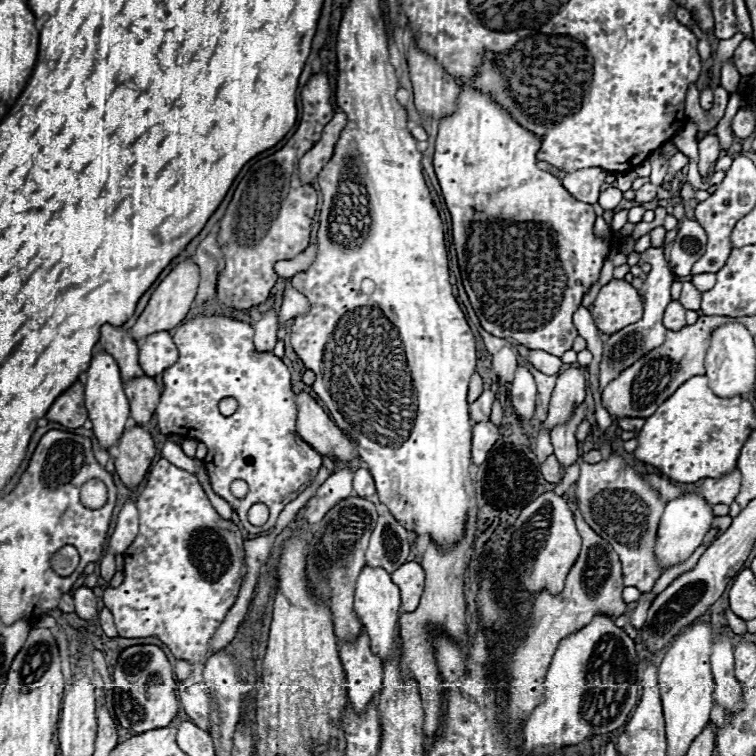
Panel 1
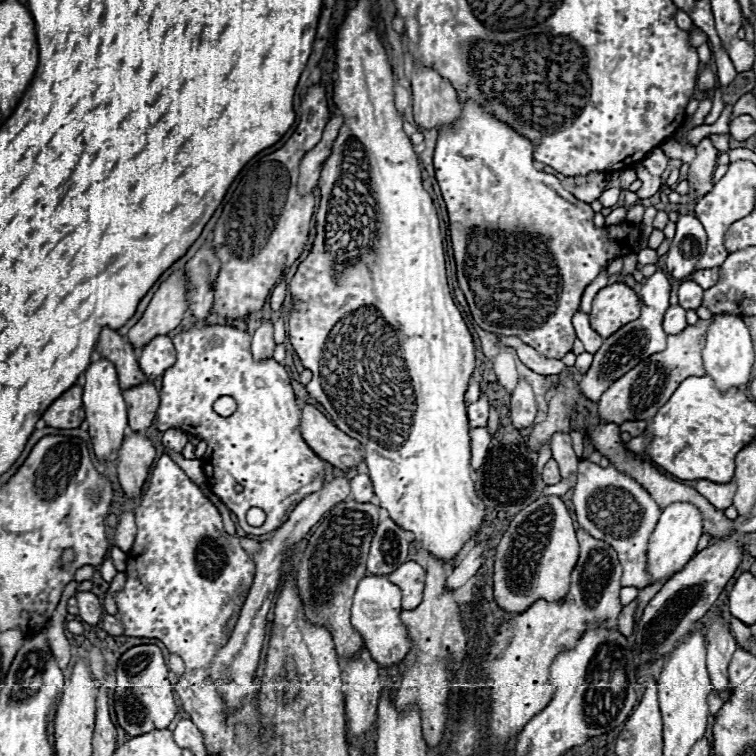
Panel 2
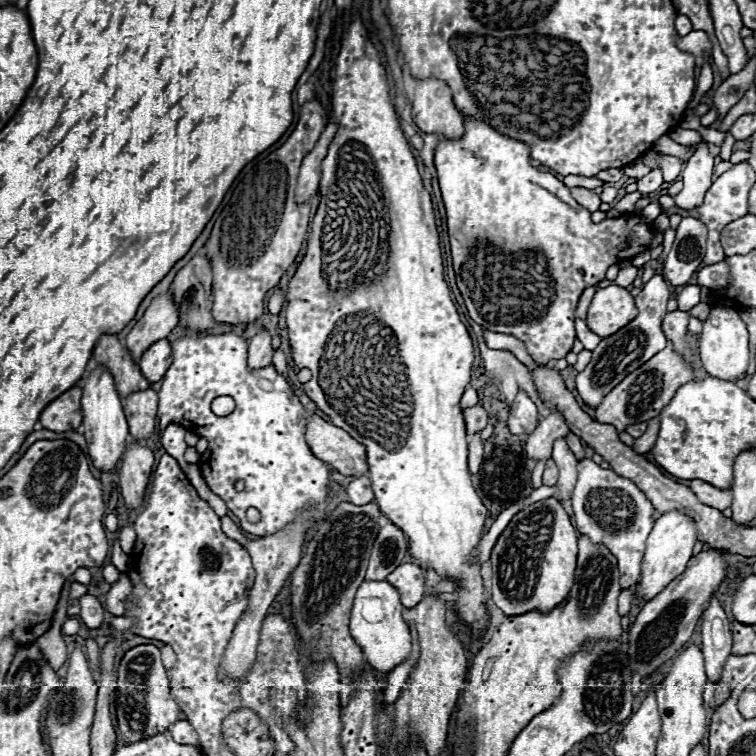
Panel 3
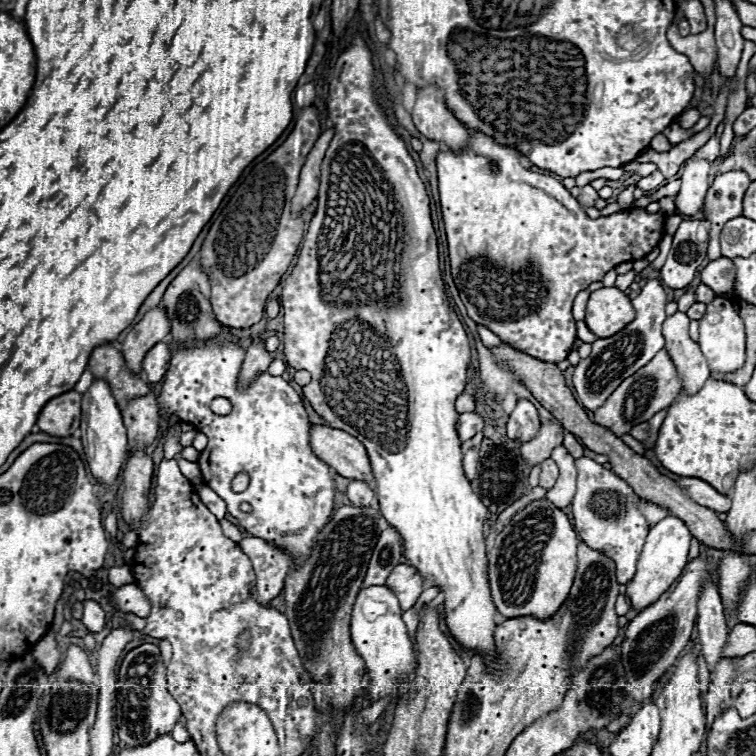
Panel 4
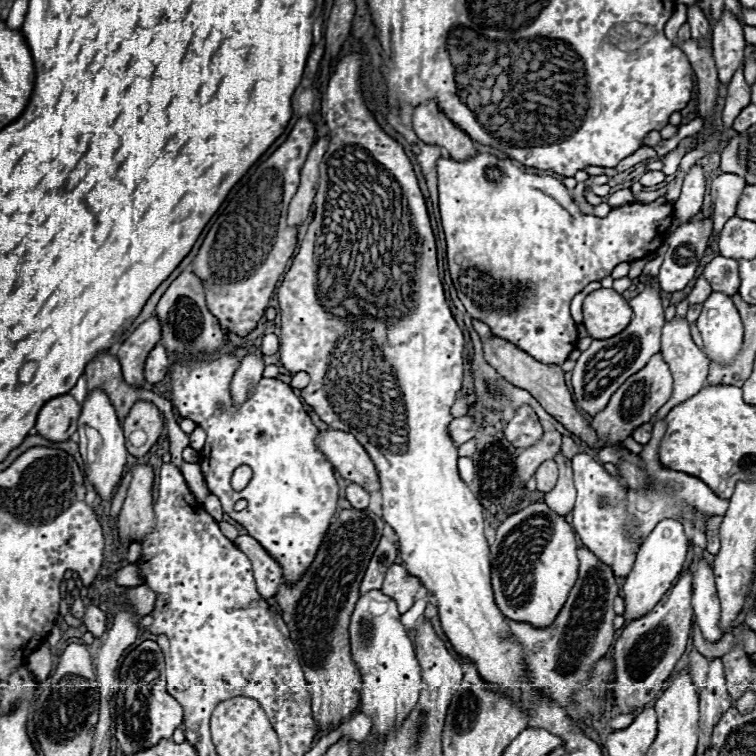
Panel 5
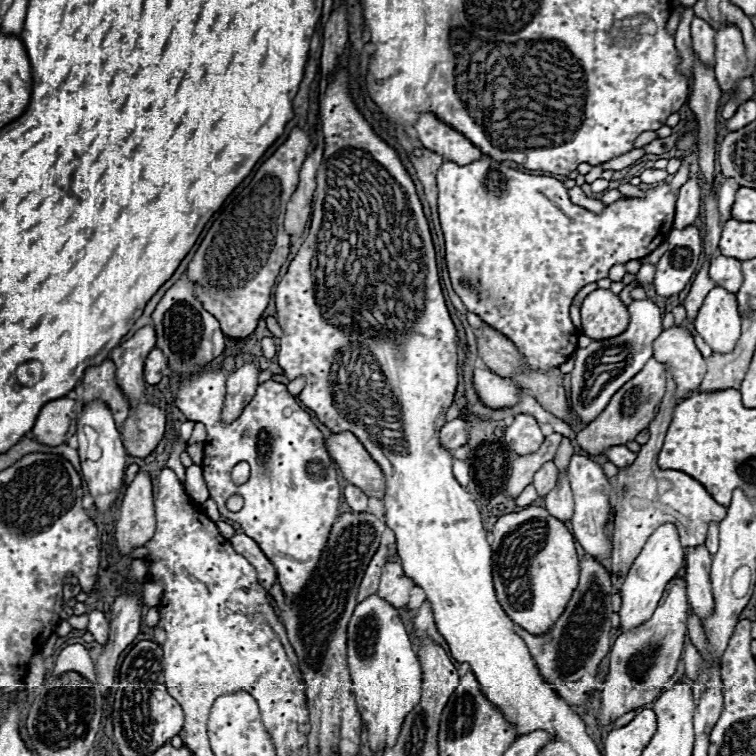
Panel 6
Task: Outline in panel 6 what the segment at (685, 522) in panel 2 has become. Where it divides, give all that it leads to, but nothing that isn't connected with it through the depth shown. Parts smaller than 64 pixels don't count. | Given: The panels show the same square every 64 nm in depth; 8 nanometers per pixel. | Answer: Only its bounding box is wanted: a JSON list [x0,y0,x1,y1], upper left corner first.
[618,524,684,632]

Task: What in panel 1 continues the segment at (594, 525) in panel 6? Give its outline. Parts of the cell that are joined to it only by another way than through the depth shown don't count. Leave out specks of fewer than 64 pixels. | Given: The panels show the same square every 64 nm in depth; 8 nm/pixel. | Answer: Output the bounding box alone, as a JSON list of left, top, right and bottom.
[576,452,666,592]

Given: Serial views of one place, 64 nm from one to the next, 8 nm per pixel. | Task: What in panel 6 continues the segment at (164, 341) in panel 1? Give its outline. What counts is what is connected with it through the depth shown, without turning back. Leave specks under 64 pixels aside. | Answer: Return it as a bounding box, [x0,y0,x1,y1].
[144,348,168,384]

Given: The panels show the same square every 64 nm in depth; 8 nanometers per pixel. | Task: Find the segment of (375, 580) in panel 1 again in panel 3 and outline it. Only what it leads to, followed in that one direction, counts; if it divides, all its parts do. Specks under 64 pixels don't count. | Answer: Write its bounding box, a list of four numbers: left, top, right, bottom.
[350,582,412,680]

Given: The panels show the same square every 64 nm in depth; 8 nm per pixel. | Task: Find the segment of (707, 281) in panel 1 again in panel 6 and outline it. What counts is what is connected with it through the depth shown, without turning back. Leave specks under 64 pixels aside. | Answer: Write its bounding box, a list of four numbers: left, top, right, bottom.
[710,256,742,292]

